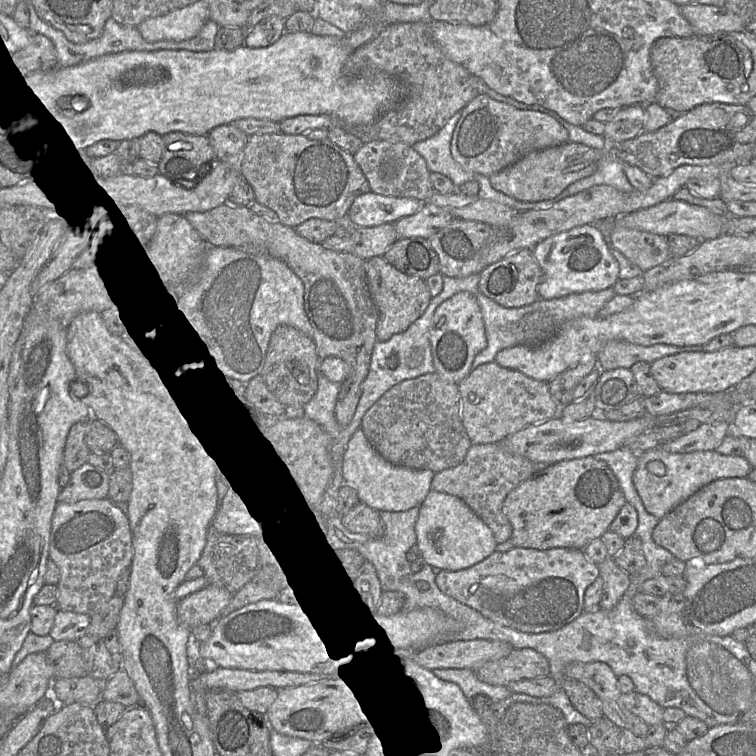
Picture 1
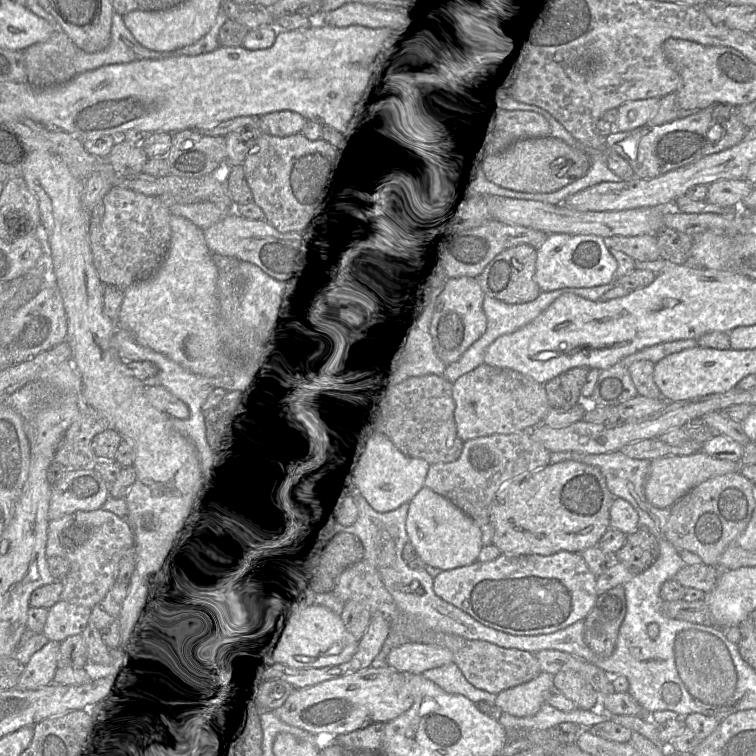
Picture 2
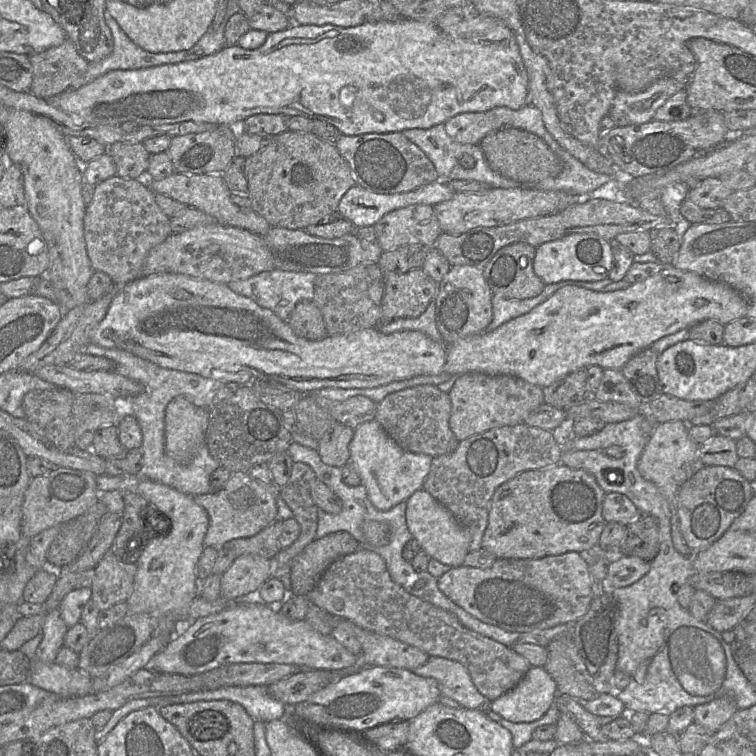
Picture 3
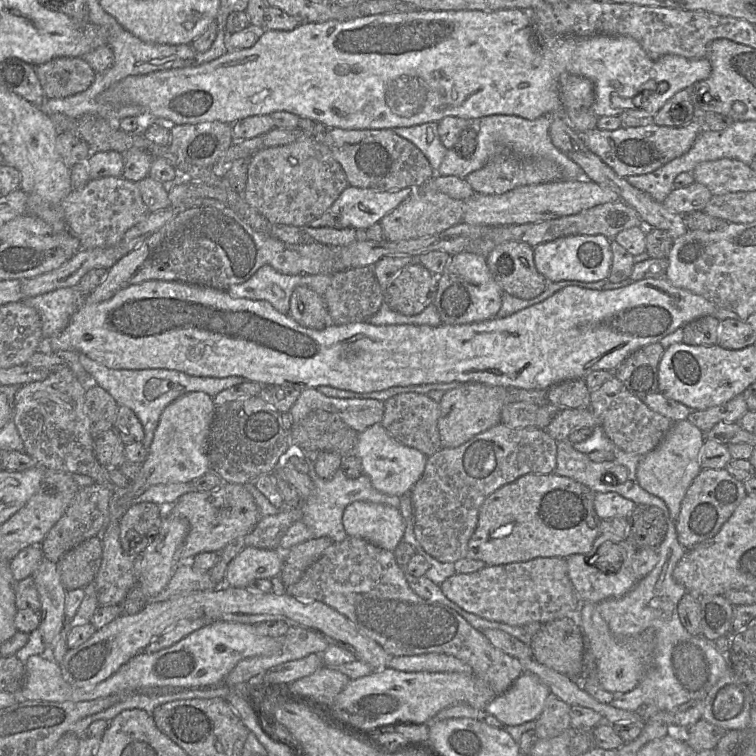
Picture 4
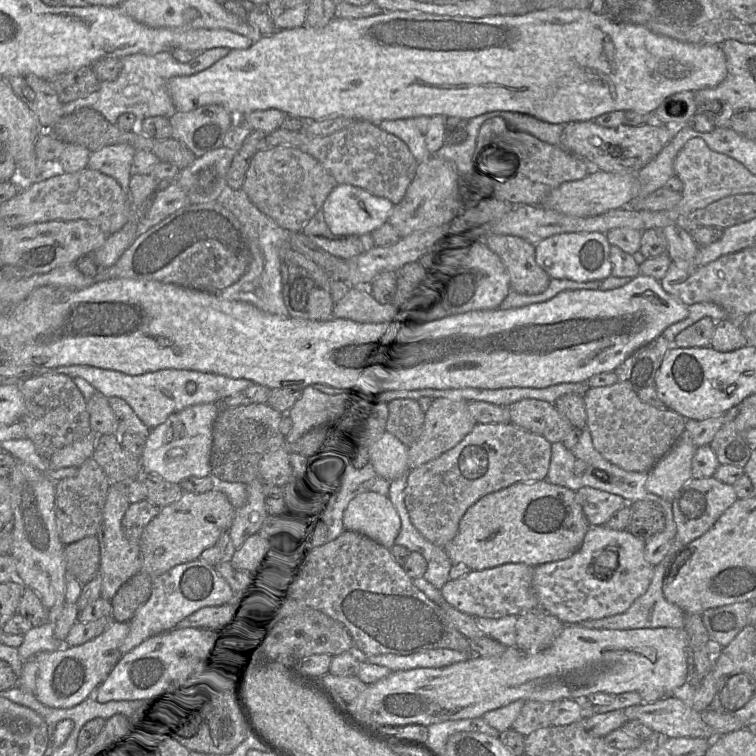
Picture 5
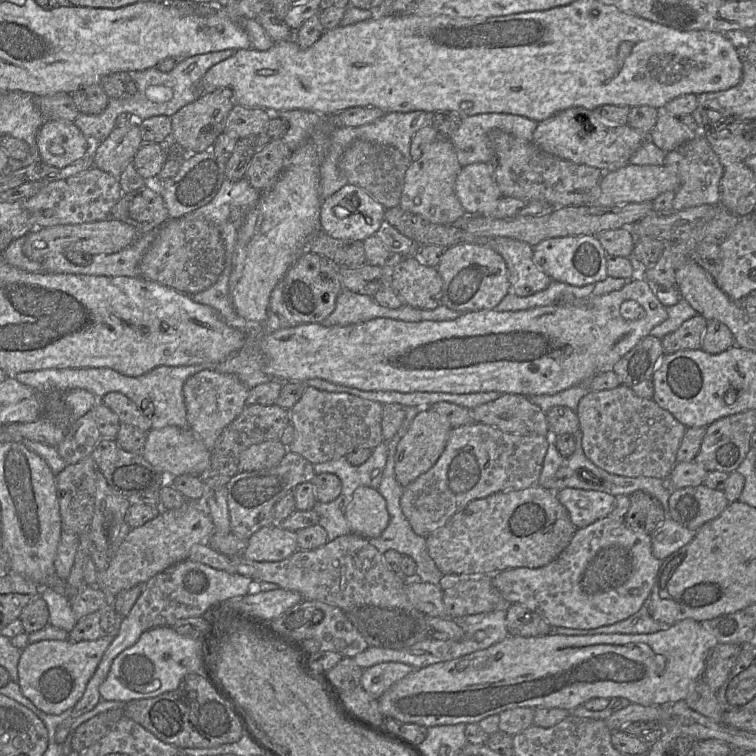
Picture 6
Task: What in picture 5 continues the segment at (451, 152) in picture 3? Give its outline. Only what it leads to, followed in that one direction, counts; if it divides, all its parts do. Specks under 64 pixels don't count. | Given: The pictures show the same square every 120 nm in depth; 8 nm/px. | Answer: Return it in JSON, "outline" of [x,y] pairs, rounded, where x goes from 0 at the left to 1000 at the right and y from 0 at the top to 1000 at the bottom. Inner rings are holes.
{"outline":[[[569,155],[507,159],[500,168],[530,184],[541,196],[553,216],[565,213],[571,204],[563,194],[563,177]]]}

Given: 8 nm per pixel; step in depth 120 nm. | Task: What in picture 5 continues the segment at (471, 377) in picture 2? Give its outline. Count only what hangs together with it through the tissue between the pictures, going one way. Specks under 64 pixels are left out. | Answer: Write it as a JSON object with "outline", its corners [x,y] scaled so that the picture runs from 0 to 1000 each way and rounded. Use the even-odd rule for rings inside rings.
{"outline":[[[591,526],[571,528],[562,544],[560,570],[540,591],[540,618],[552,619],[602,591],[630,563],[631,558],[618,540],[620,530],[599,530]]]}

